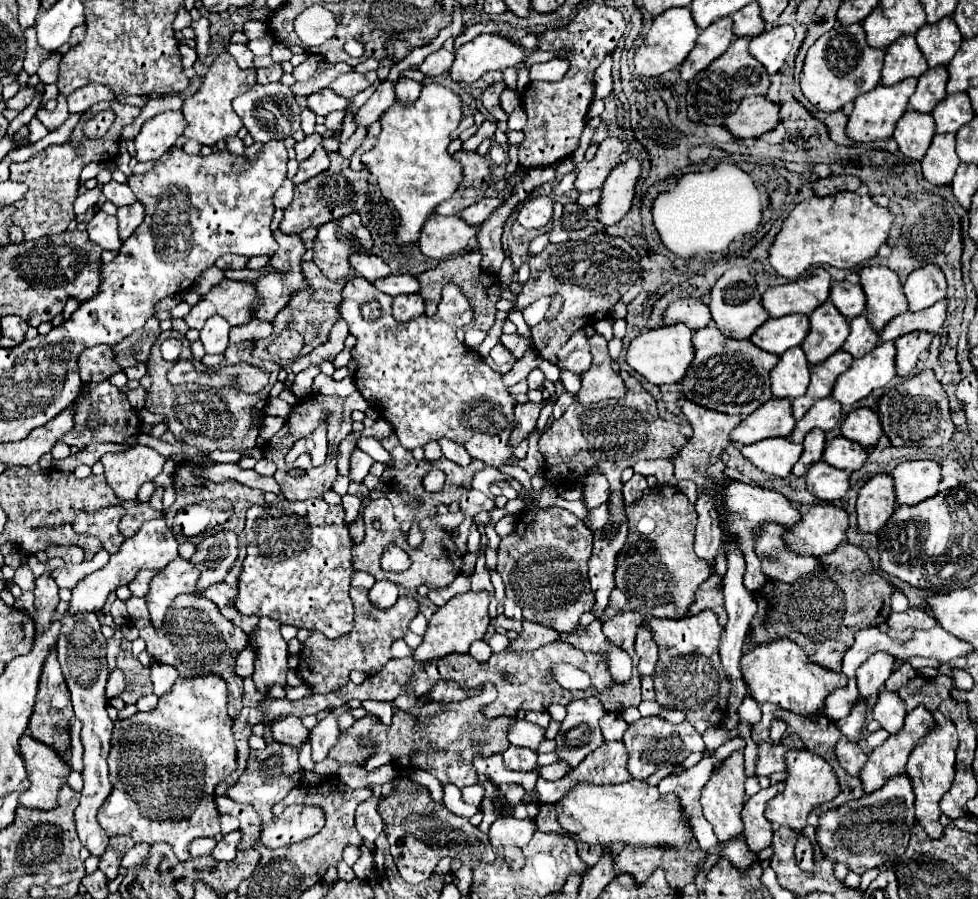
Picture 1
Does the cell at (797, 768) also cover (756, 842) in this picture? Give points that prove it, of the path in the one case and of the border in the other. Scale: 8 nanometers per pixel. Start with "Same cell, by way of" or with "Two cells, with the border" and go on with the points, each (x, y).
Two cells, with the border (774, 826), (766, 818), (765, 809), (768, 805), (768, 802), (774, 796), (777, 796), (780, 793), (781, 788)

